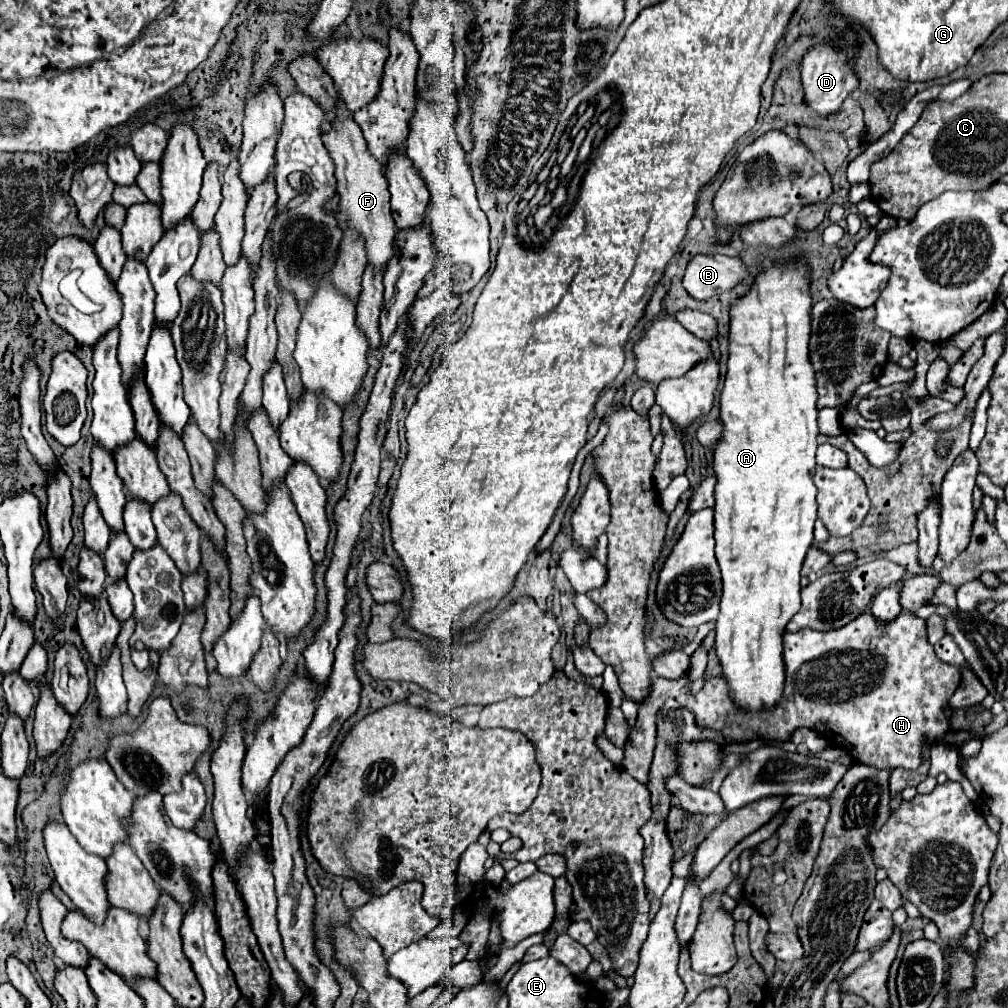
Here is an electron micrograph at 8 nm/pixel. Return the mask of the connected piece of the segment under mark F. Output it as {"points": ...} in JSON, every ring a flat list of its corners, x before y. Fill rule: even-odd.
{"points":[[340,98,336,100,334,114,336,118,332,122,324,122,322,142,328,148,336,166,340,210,348,216,348,222,352,224,352,228,356,228,364,236,368,262,376,268,386,268,386,262,394,254,396,226,390,214,390,192,388,192,388,180,384,176,384,168,370,154,360,126,354,122,352,112,344,108,344,102]]}

